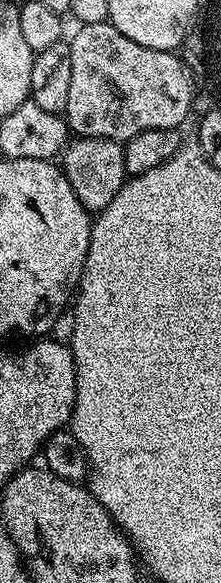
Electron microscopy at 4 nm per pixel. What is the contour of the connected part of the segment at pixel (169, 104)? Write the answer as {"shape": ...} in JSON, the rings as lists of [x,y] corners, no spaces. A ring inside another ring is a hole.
{"shape":[[[111,23],[83,24],[68,41],[71,88],[63,119],[74,137],[124,142],[143,130],[180,129],[193,104],[193,80],[176,51],[139,46]]]}

